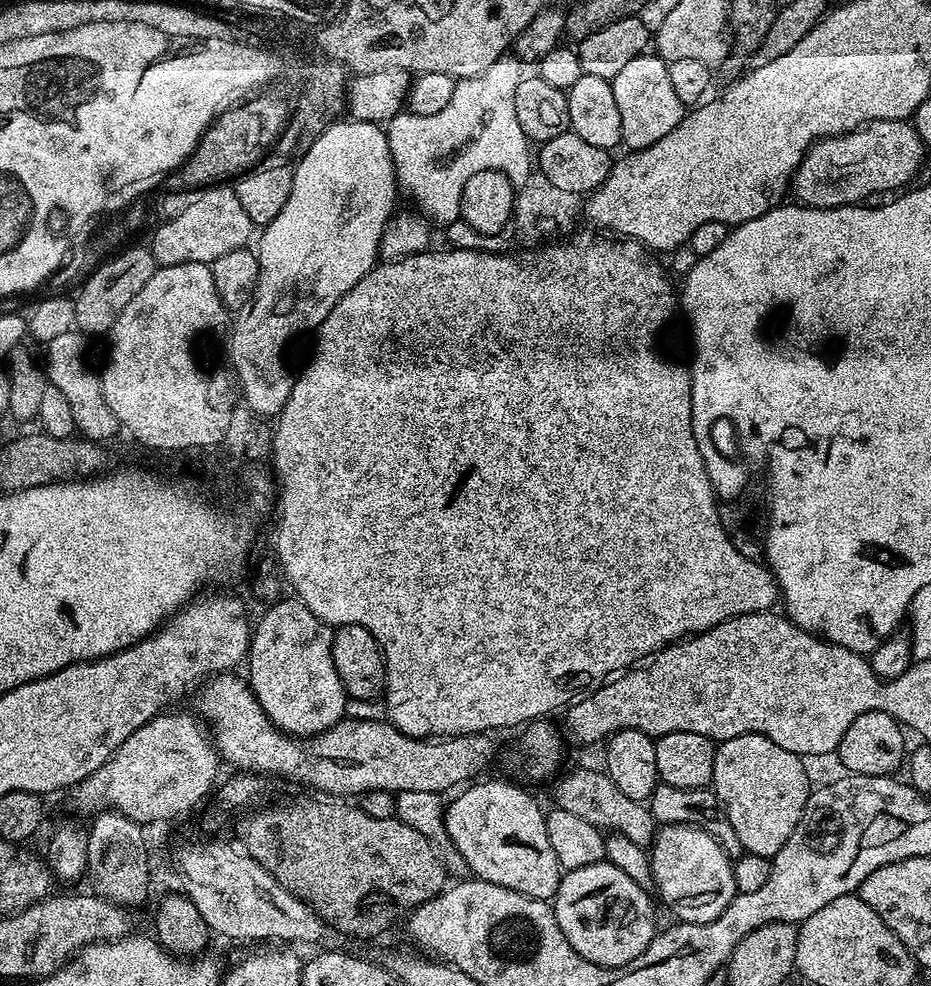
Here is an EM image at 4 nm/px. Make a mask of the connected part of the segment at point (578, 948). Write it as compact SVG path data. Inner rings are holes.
M607 862L582 866L578 870L565 871L561 875L554 897L556 921L562 934L566 934L566 942L570 942L572 949L582 958L586 958L586 962L594 962L603 968L624 968L642 955L658 931L657 905L653 897L648 895L642 886L638 886L638 882L634 882L634 878L630 878L630 874L622 874L618 866Z

